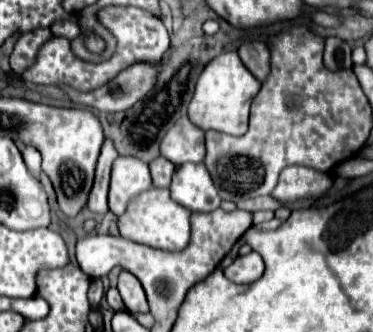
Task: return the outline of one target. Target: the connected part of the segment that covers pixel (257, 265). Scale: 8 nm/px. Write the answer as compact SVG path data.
M248 254L248 256L238 256L226 270L224 276L232 280L234 284L252 284L256 282L264 272L264 262L260 254Z

